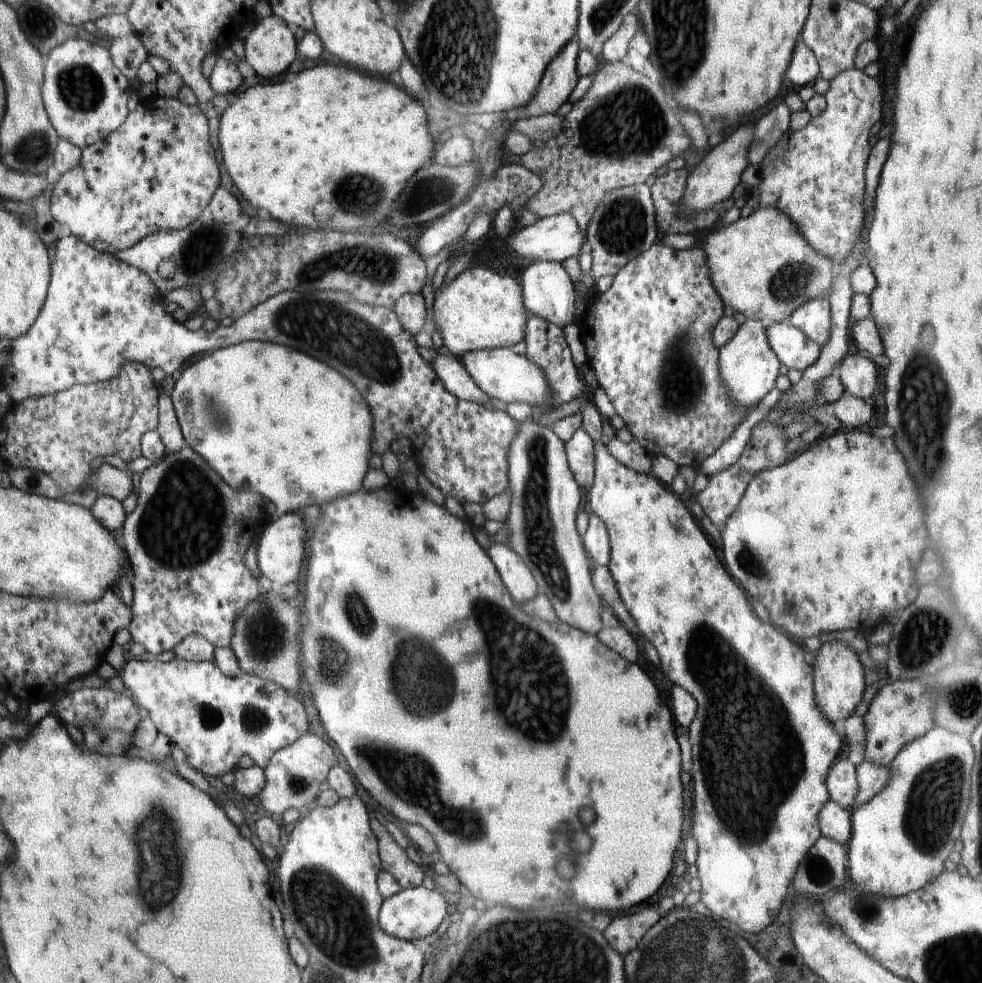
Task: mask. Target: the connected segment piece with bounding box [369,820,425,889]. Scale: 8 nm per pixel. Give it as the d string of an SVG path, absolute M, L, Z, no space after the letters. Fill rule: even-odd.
M369 820L369 824L378 844L381 869L388 872L401 889L421 886L425 875L420 866L408 858L405 850L393 840L378 820Z

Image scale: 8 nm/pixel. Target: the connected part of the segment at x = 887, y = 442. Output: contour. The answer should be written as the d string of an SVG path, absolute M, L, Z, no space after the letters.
M840 430L838 432L833 432L830 436L823 437L824 440L820 440L818 444L814 444L812 448L808 448L806 452L800 454L800 456L796 456L796 458L792 458L792 460L787 461L785 464L776 467L770 467L768 469L759 471L750 481L738 507L728 516L726 520L726 526L724 526L724 530L722 530L722 556L724 556L724 564L726 564L726 568L728 568L728 574L746 590L746 594L750 594L752 598L758 598L766 608L768 608L768 612L770 612L770 618L772 618L772 622L776 624L776 626L780 626L780 628L786 628L784 632L788 632L790 636L794 636L794 638L805 638L811 636L818 636L820 632L836 632L842 630L849 629L857 629L859 632L868 632L874 631L873 629L876 626L879 626L881 623L887 622L888 618L894 618L895 620L900 615L900 612L905 609L914 598L916 598L916 590L918 590L918 586L914 584L914 578L912 578L912 574L914 574L914 566L916 566L916 562L920 560L920 556L922 556L922 552L924 552L924 548L926 548L926 530L924 530L924 510L922 510L922 502L920 502L920 498L918 498L918 492L916 492L916 484L912 482L912 478L910 478L910 474L908 474L908 470L906 470L906 464L904 464L904 458L902 458L902 454L894 448L894 442L890 440L890 438L874 438L874 436L870 436L870 434L862 434L857 430Z

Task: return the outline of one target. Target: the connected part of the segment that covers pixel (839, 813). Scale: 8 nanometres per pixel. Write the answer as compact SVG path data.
M826 802L818 816L821 836L846 846L852 835L851 813L836 802Z

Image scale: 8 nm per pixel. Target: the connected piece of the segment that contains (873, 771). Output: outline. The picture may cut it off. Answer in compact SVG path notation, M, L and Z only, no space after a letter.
M863 761L855 768L857 773L857 792L854 798L855 808L869 802L879 794L889 782L889 766L880 767L873 763Z

